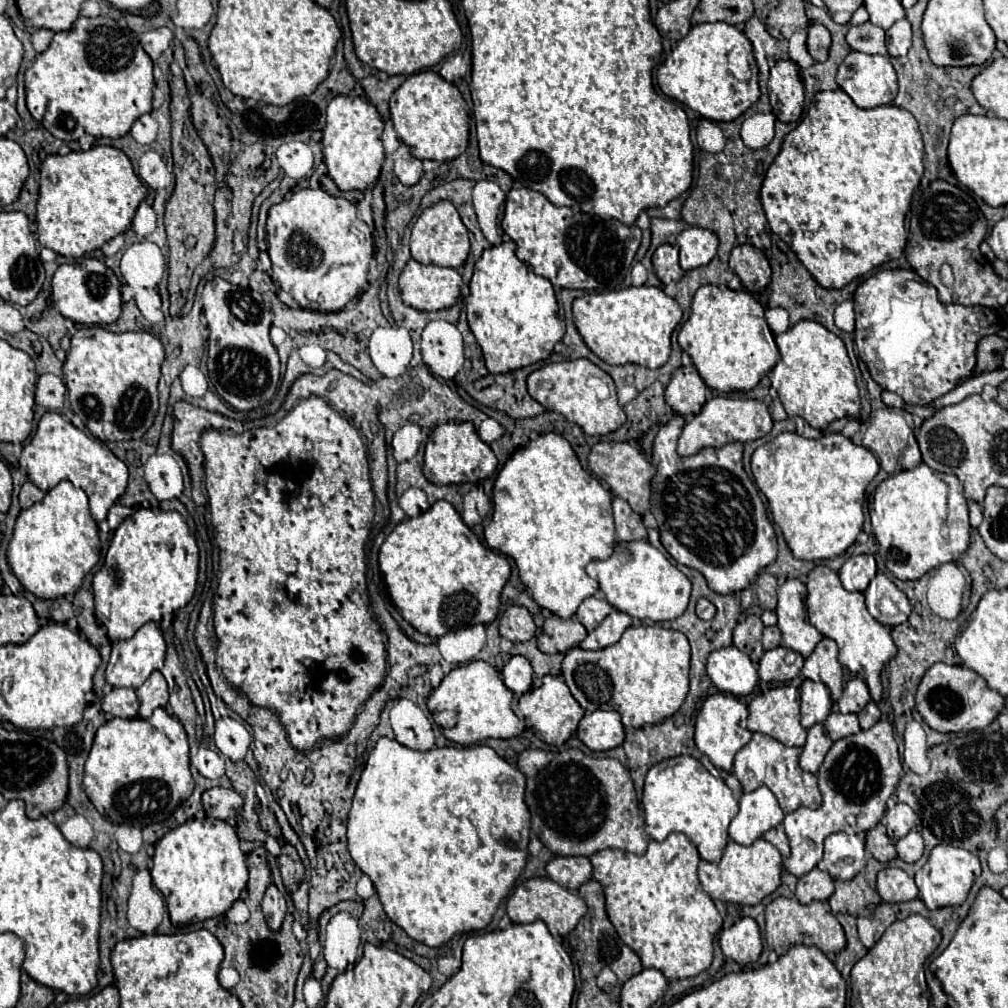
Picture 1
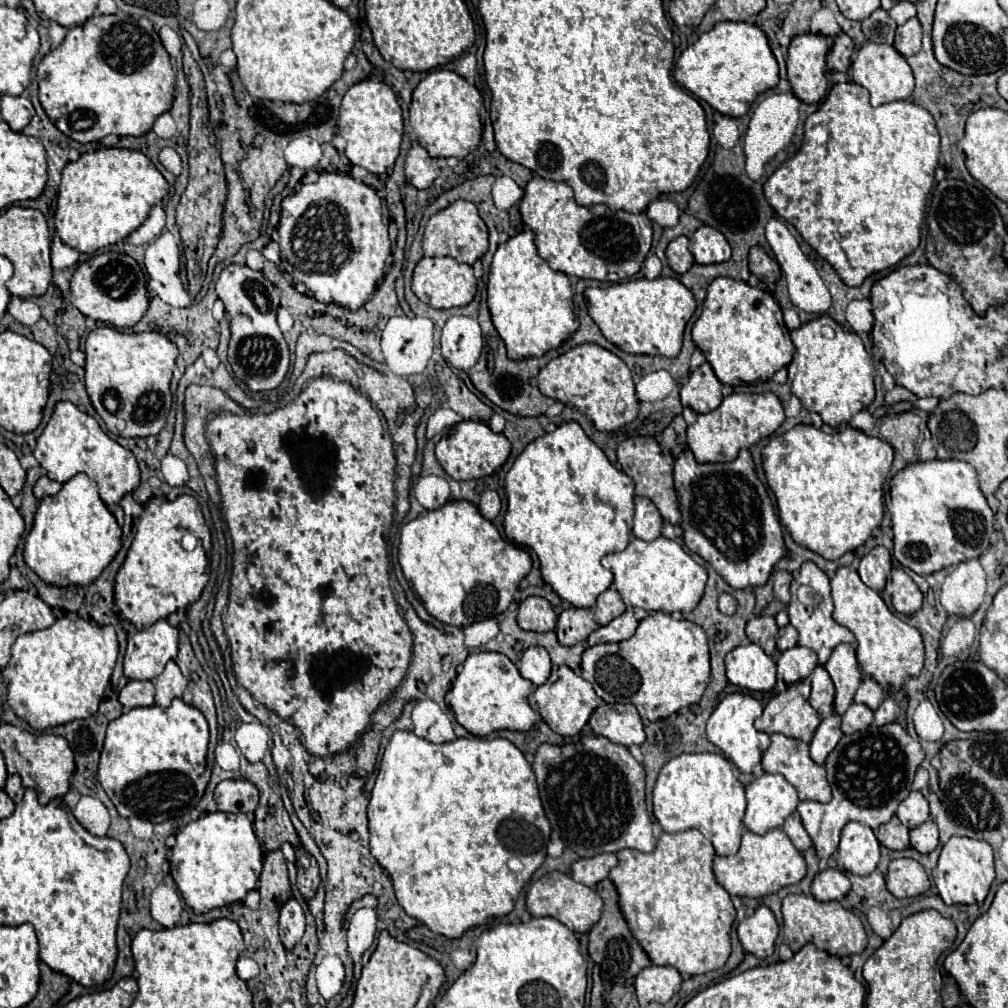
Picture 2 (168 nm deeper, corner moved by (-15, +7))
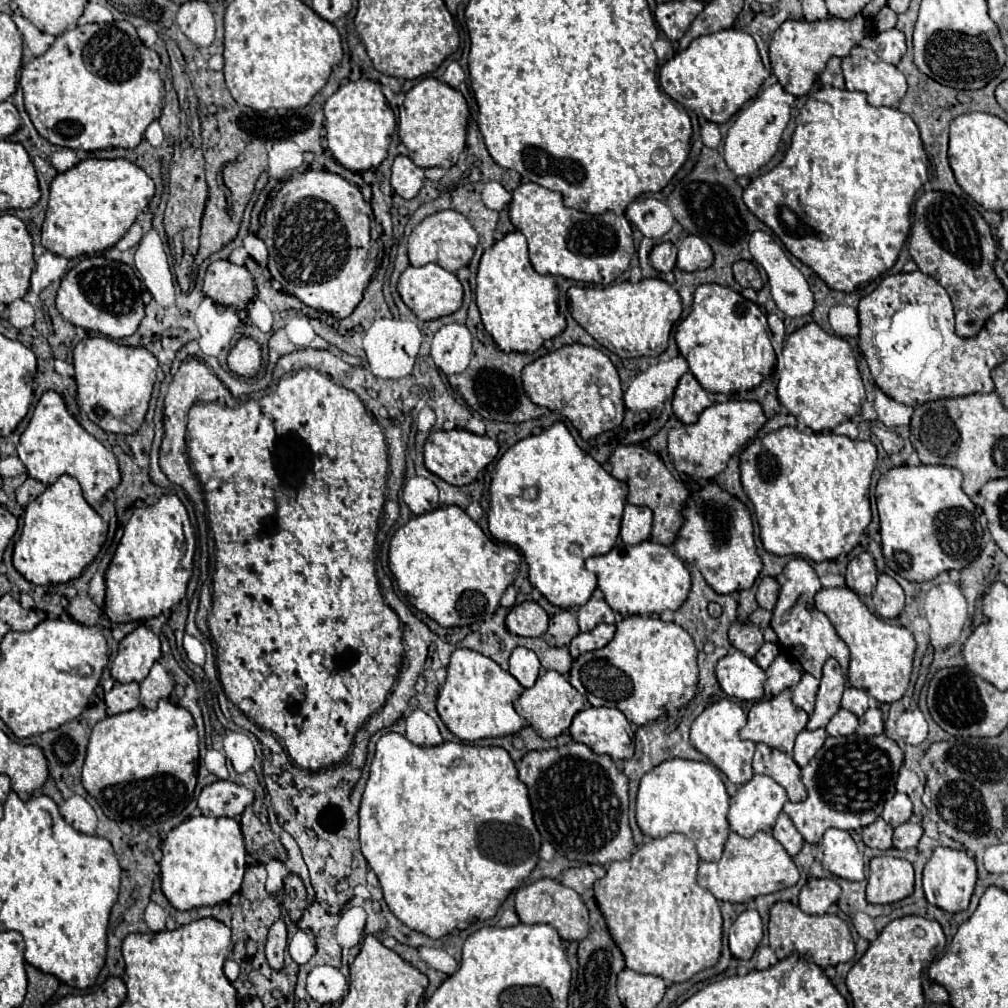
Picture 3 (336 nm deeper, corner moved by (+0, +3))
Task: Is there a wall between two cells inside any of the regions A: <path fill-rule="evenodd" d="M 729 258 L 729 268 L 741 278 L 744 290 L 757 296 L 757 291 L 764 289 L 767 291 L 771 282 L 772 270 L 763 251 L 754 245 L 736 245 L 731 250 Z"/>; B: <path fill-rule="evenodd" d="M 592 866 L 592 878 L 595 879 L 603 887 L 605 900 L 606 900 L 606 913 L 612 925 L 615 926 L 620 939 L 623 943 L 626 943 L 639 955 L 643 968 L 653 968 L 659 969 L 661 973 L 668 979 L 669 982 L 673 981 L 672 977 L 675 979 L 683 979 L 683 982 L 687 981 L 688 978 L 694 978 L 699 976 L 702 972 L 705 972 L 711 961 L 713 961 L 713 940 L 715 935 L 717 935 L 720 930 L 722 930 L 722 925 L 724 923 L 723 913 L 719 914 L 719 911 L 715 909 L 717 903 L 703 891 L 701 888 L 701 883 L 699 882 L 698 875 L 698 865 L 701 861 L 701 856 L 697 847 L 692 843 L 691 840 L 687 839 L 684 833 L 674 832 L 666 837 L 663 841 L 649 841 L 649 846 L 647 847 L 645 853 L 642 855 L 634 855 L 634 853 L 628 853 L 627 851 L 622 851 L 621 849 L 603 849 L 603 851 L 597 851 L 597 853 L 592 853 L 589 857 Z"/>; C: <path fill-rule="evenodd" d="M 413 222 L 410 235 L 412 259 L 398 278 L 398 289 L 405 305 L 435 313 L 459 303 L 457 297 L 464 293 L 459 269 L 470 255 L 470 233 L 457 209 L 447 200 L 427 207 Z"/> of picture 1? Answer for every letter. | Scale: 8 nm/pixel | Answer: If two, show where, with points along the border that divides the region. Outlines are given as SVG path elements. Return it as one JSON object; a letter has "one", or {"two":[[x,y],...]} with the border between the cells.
{"A":"one","B":"one","C":{"two":[[412,258],[423,264],[433,263],[458,270]]}}

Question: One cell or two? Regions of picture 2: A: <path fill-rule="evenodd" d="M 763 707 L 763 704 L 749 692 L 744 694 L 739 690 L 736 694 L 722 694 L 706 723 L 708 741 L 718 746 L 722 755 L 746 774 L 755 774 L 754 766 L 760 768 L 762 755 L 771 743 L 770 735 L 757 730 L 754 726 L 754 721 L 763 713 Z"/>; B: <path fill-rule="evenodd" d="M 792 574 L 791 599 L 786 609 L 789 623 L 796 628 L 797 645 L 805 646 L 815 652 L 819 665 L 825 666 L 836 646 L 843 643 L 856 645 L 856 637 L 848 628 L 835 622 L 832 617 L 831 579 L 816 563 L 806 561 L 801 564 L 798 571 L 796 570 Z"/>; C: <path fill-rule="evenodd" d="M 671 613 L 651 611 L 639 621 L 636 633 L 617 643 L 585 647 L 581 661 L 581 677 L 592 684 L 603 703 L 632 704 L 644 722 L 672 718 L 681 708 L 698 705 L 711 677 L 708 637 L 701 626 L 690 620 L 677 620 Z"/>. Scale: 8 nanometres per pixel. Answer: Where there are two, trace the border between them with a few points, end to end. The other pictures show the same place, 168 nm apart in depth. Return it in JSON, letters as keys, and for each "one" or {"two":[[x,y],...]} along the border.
{"A":"one","B":"one","C":"one"}

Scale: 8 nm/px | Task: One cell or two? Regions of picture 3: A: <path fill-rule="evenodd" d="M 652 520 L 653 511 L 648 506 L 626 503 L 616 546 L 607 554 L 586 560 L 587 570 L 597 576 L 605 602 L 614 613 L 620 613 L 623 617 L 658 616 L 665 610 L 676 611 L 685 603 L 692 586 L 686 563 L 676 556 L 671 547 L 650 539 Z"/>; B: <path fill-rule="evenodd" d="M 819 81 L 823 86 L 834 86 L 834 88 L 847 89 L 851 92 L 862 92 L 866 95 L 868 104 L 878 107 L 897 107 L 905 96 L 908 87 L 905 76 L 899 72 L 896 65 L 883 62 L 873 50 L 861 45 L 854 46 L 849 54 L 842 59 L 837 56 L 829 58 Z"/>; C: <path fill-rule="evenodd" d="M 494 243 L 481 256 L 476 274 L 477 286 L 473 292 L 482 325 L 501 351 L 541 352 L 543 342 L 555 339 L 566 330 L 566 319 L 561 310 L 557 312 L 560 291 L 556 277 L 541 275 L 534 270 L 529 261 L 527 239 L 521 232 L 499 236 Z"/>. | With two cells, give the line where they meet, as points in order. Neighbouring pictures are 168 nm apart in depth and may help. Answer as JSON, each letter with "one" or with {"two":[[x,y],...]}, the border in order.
{"A":{"two":[[650,539],[633,544],[624,543],[619,540]]},"B":{"two":[[841,59],[840,67],[844,88]]},"C":"one"}

